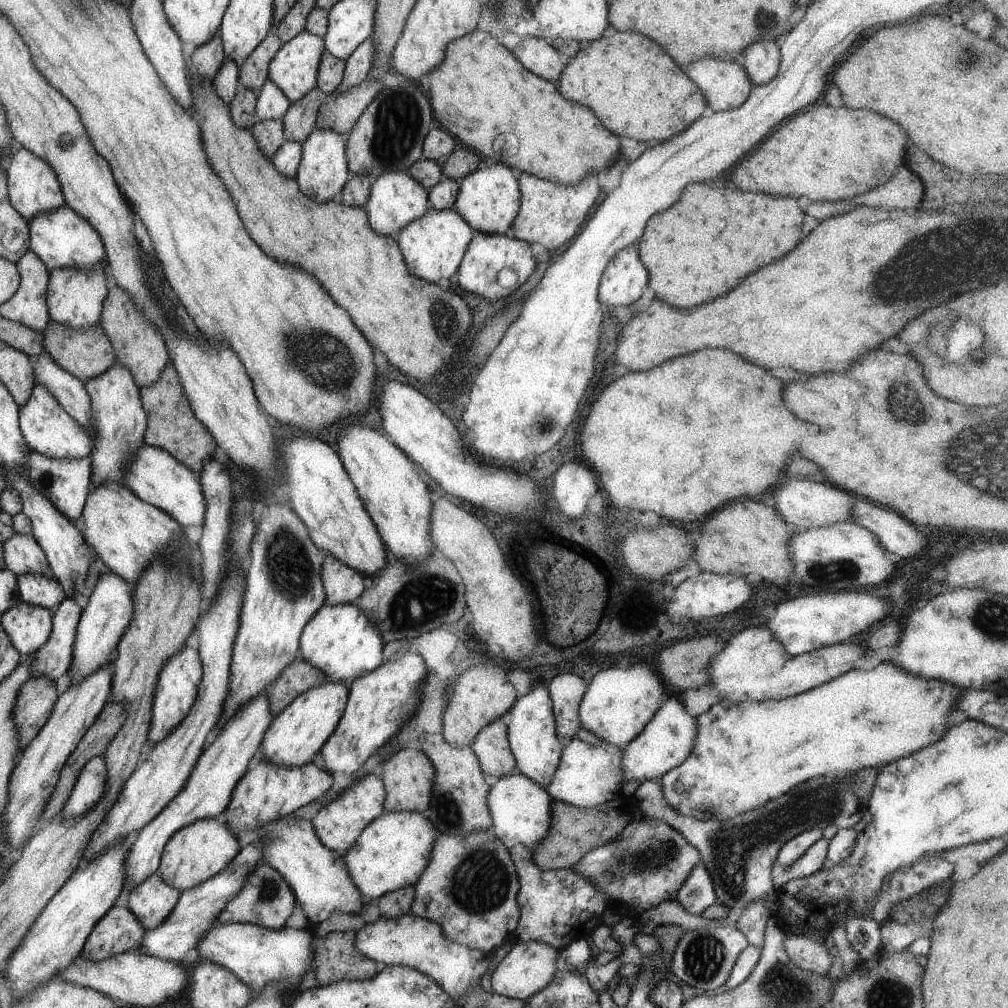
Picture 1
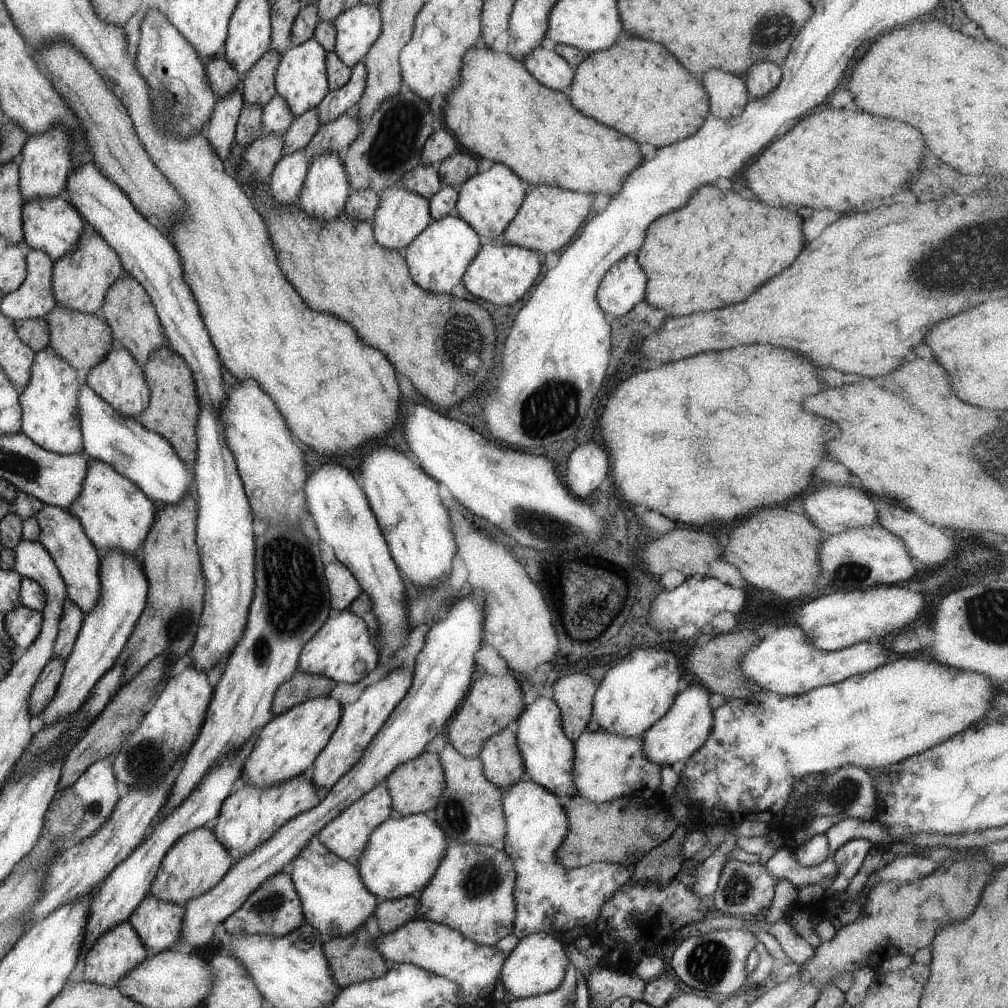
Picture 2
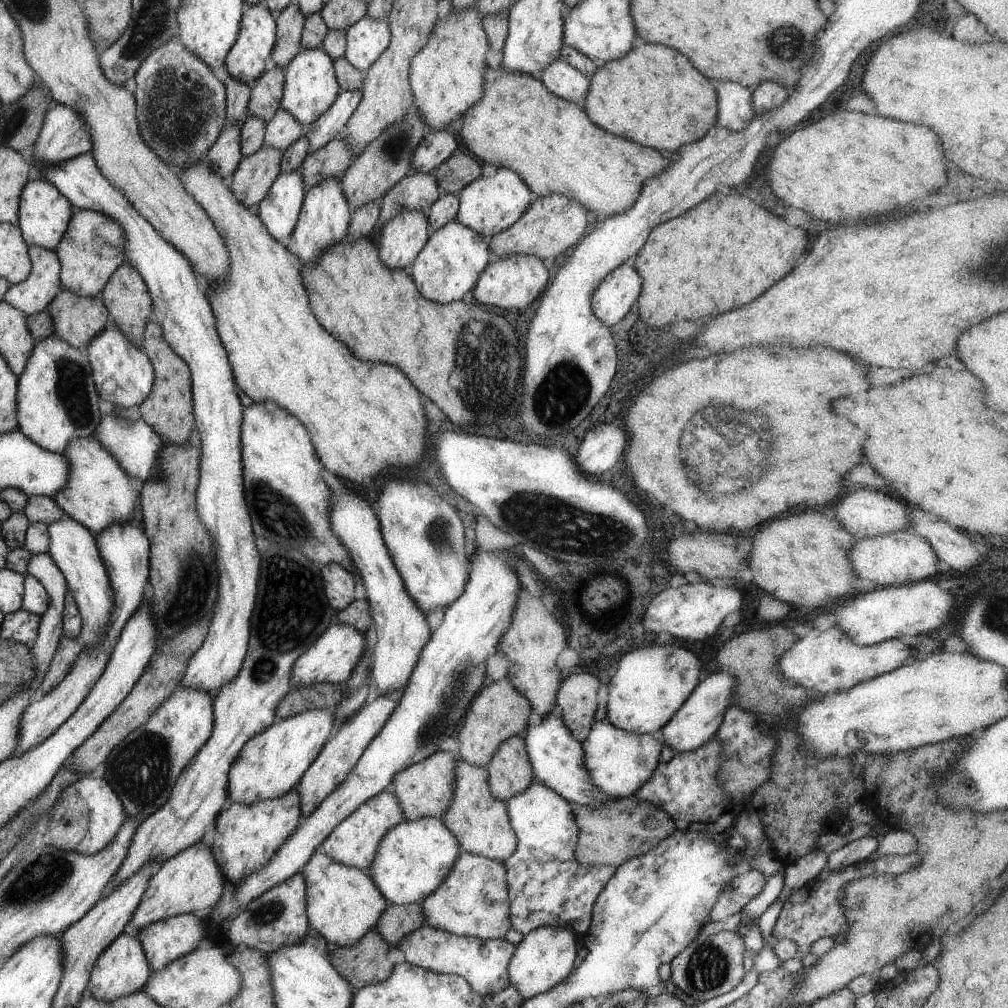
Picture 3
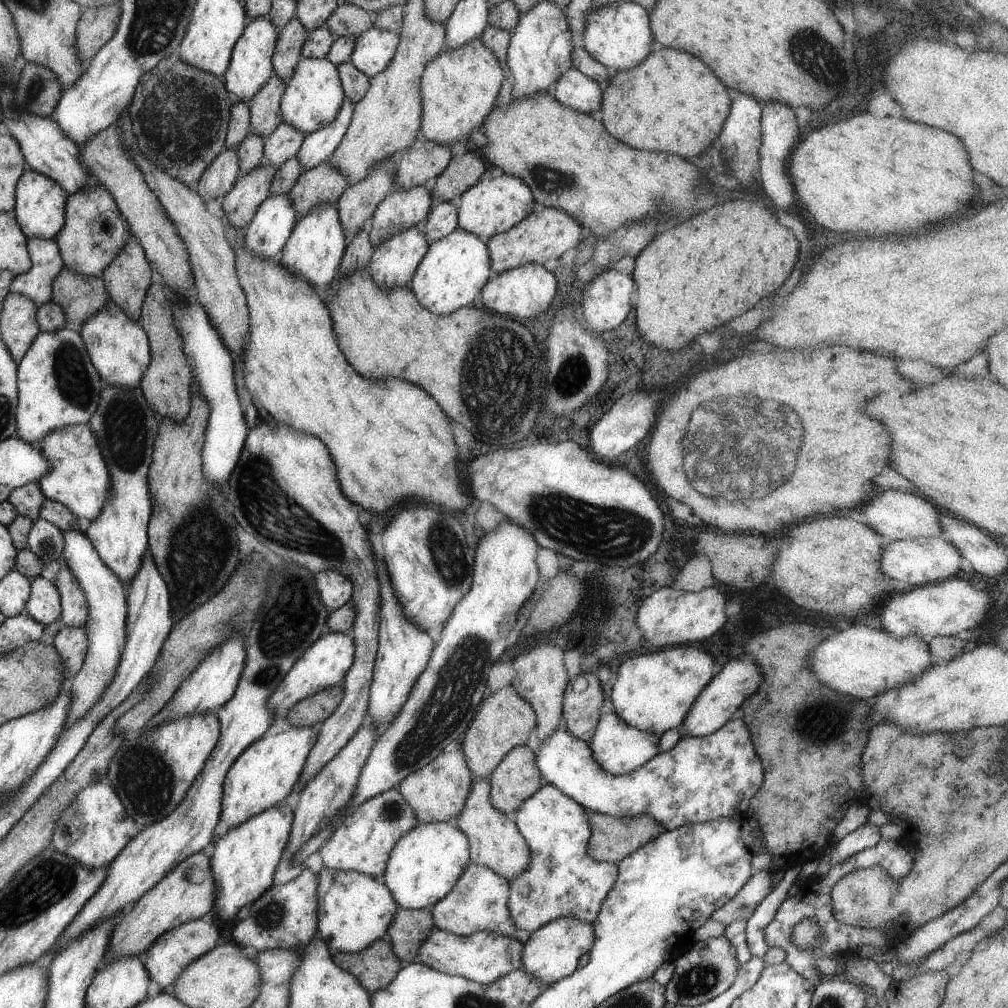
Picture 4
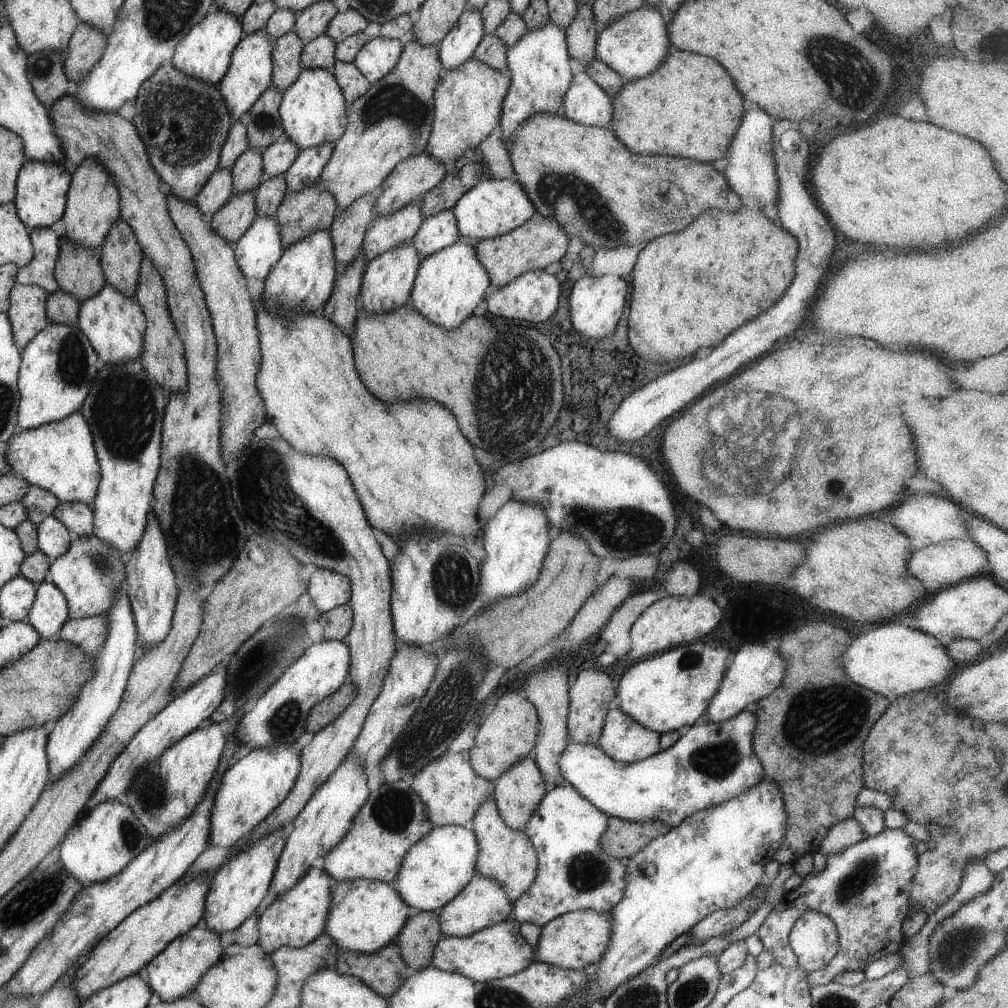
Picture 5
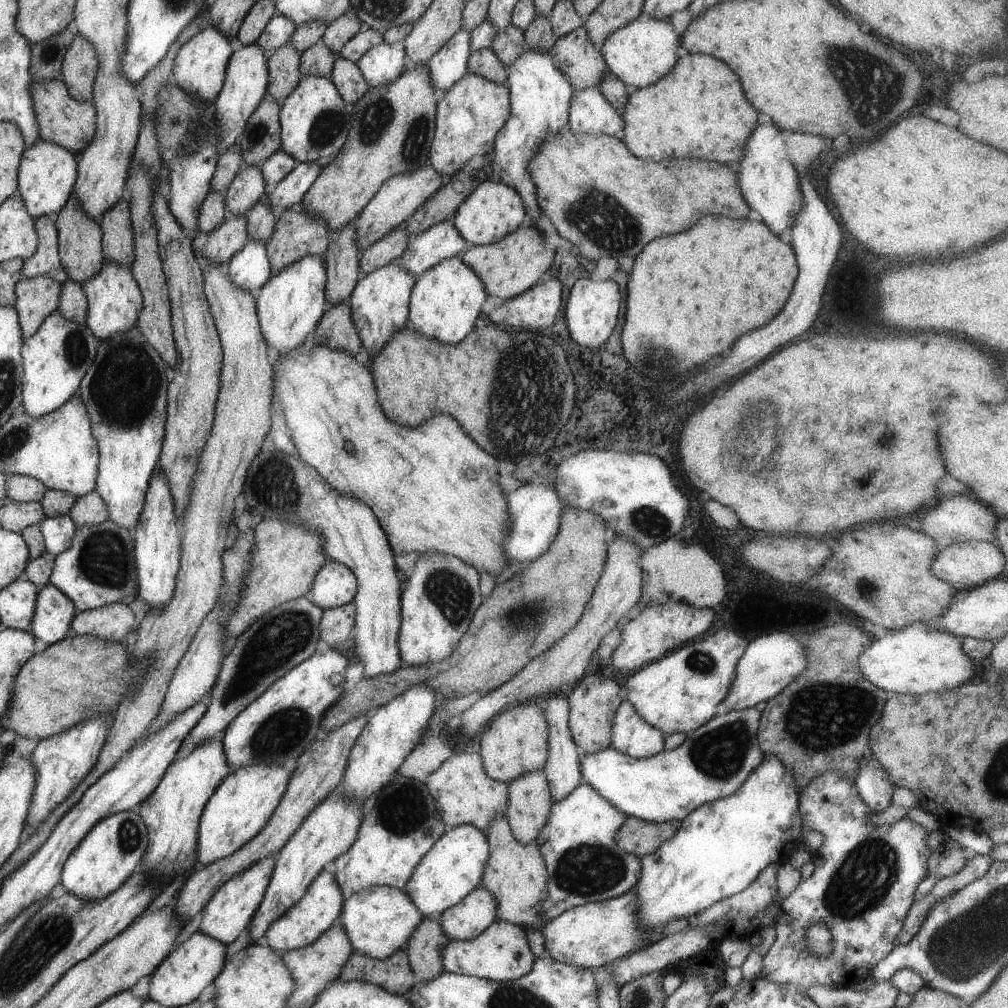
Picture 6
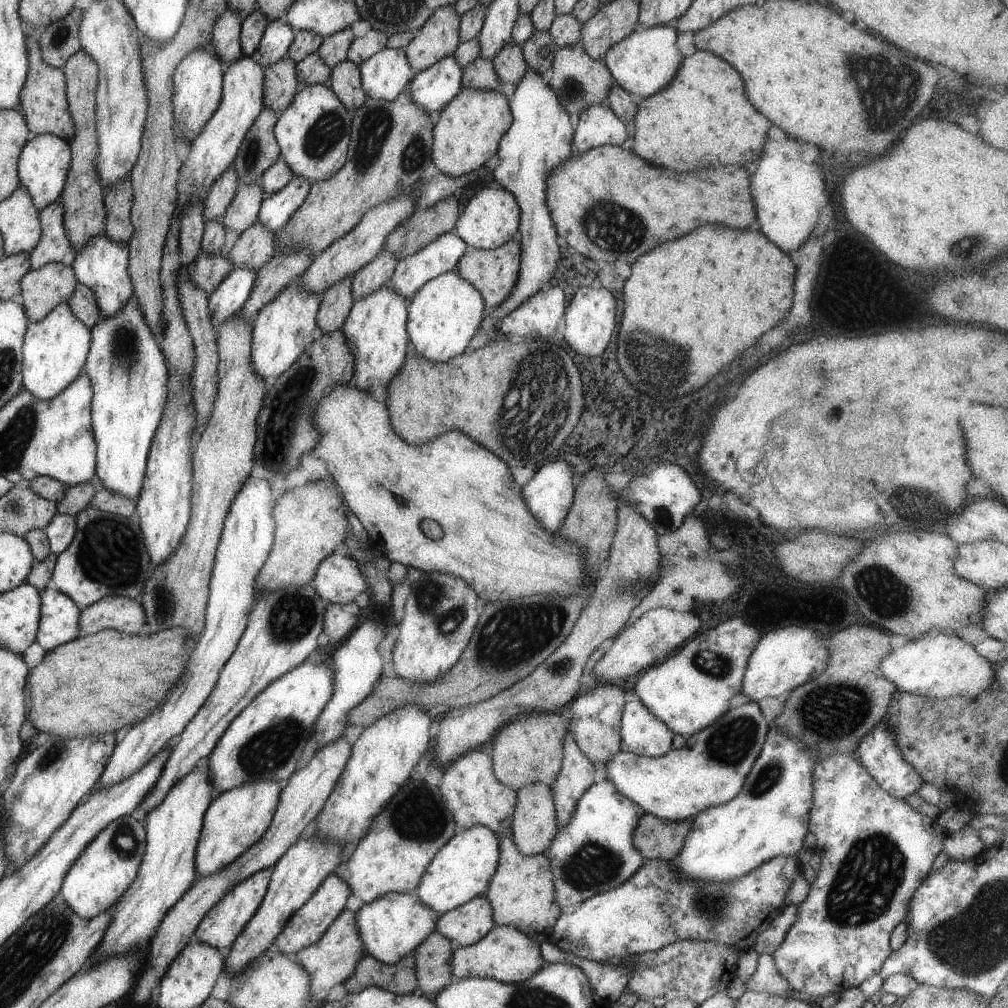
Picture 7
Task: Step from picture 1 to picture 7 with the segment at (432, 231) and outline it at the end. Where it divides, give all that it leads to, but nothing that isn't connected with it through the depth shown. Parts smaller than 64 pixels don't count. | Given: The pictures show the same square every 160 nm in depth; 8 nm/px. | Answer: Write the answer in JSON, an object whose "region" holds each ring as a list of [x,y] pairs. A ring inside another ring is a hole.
{"region":[[[456,271],[429,280],[408,304],[407,356],[420,355],[433,363],[447,363],[462,354],[479,330],[485,308],[480,292]]]}

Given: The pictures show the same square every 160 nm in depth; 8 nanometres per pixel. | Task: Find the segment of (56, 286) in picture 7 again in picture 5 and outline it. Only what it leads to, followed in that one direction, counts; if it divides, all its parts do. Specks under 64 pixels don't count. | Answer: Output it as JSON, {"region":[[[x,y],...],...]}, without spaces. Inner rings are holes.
{"region":[[[19,282],[11,291],[11,306],[7,313],[20,348],[26,347],[50,322],[46,309],[48,296],[50,294],[43,286],[21,285]]]}

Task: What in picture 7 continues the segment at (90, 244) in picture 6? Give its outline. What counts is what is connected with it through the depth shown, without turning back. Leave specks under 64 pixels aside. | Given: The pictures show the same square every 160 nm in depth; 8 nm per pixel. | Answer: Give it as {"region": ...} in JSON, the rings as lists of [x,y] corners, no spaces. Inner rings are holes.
{"region":[[[84,50],[72,55],[62,67],[67,72],[67,103],[71,117],[75,121],[75,134],[70,140],[71,168],[68,171],[66,186],[63,188],[62,202],[65,206],[65,228],[76,252],[87,245],[91,238],[105,232],[106,195],[103,180],[97,171],[99,156],[99,135],[97,132],[97,88],[99,84],[99,65]]]}

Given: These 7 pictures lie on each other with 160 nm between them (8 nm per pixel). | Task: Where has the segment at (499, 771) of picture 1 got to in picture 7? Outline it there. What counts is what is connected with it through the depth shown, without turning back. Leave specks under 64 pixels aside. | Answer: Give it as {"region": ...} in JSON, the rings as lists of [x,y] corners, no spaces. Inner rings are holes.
{"region":[[[534,783],[517,791],[517,805],[509,833],[521,853],[525,855],[546,855],[558,831],[559,826],[553,794],[548,785]]]}

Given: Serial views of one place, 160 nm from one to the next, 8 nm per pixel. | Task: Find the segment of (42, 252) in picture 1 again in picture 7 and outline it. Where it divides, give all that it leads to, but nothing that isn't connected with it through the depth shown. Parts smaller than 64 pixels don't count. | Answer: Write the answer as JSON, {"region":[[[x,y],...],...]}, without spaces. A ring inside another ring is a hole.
{"region":[[[53,134],[32,137],[32,140],[28,141],[19,156],[19,180],[29,190],[36,206],[40,210],[62,199],[63,188],[66,186],[70,168],[70,142]]]}

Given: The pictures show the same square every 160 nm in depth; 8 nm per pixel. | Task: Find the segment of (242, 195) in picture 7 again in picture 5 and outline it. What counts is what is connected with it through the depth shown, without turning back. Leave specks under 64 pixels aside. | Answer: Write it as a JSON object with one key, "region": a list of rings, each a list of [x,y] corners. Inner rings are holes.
{"region":[[[248,147],[243,155],[232,165],[231,175],[233,194],[241,195],[246,191],[254,191],[262,182],[263,153],[258,149]]]}

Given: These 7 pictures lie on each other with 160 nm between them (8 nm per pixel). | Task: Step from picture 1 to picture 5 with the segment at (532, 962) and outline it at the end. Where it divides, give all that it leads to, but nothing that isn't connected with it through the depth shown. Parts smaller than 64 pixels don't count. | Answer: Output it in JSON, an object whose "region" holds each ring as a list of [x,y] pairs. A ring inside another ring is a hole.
{"region":[[[584,909],[567,912],[553,918],[541,927],[541,935],[534,949],[535,960],[565,969],[582,971],[591,964],[598,964],[604,956],[612,934],[612,917],[610,912],[598,912]]]}

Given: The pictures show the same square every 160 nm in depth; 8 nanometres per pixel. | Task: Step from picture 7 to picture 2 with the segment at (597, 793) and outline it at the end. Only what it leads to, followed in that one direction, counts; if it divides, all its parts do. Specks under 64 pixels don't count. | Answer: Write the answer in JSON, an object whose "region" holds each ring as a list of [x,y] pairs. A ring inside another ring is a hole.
{"region":[[[528,774],[504,794],[503,813],[507,835],[500,846],[512,861],[516,873],[513,895],[517,909],[513,935],[520,940],[532,933],[547,932],[565,947],[574,945],[580,936],[591,936],[596,932],[601,906],[620,885],[631,880],[631,868],[600,861],[567,869],[557,855],[558,847],[569,831],[561,798],[536,784]]]}

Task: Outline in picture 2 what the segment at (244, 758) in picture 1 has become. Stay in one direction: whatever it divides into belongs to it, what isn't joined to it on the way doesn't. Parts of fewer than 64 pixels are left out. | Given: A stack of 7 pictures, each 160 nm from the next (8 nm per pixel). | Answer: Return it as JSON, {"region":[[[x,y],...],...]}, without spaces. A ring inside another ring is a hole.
{"region":[[[239,751],[232,755],[230,759],[219,763],[180,807],[175,808],[170,815],[155,822],[156,826],[150,829],[150,834],[139,844],[138,848],[135,848],[131,856],[120,863],[103,880],[91,900],[91,911],[87,916],[87,932],[83,940],[80,960],[87,958],[87,953],[105,933],[111,931],[114,927],[118,927],[119,924],[128,922],[139,908],[140,903],[150,894],[151,884],[162,866],[163,859],[176,842],[187,832],[203,827],[208,820],[212,820],[219,815],[222,804],[226,802],[234,781],[242,776],[243,765],[240,765],[240,762],[236,760]]]}

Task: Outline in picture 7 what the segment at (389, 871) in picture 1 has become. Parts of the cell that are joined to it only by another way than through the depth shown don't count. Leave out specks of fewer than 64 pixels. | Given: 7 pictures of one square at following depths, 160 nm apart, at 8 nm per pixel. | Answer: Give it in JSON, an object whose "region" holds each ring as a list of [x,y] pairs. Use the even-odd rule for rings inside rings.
{"region":[[[476,825],[459,830],[427,866],[414,893],[425,905],[441,915],[484,895],[499,863],[499,840],[500,834],[485,826]]]}

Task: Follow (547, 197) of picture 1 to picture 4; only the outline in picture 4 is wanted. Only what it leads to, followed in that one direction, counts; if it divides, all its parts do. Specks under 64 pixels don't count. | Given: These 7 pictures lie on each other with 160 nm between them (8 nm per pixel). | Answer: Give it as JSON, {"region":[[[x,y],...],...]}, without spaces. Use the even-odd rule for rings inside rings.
{"region":[[[535,202],[532,212],[522,220],[522,222],[519,222],[516,226],[513,226],[506,232],[490,237],[488,242],[486,242],[487,249],[489,250],[492,272],[494,272],[494,274],[502,274],[503,272],[522,266],[526,263],[538,263],[539,265],[543,265],[544,262],[548,262],[548,260],[556,260],[567,250],[578,246],[582,229],[581,224],[567,212]]]}

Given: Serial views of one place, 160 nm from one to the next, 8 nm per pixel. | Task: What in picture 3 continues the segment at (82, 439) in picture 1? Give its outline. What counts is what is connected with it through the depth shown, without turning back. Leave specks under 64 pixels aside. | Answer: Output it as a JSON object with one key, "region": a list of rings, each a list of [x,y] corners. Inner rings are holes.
{"region":[[[58,335],[37,341],[30,362],[19,376],[18,431],[43,449],[61,453],[75,438],[95,435],[102,415],[98,407],[90,357],[85,348],[76,348]]]}

